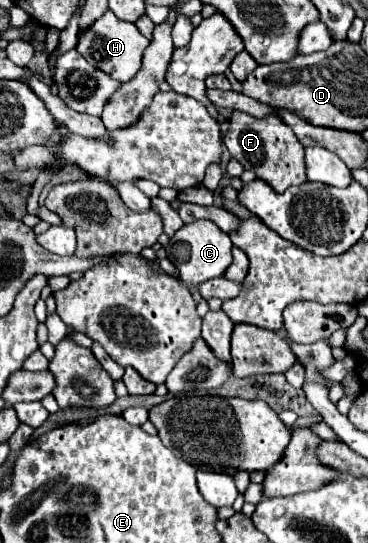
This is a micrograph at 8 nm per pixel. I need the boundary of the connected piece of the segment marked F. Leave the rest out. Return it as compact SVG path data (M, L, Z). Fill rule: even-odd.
M234 111L230 119L230 127L224 135L224 145L228 147L230 155L242 163L244 169L252 169L258 179L266 181L274 191L284 193L292 185L302 185L306 181L306 169L304 169L304 147L280 121L278 115L268 115L266 119L256 119L248 113Z

